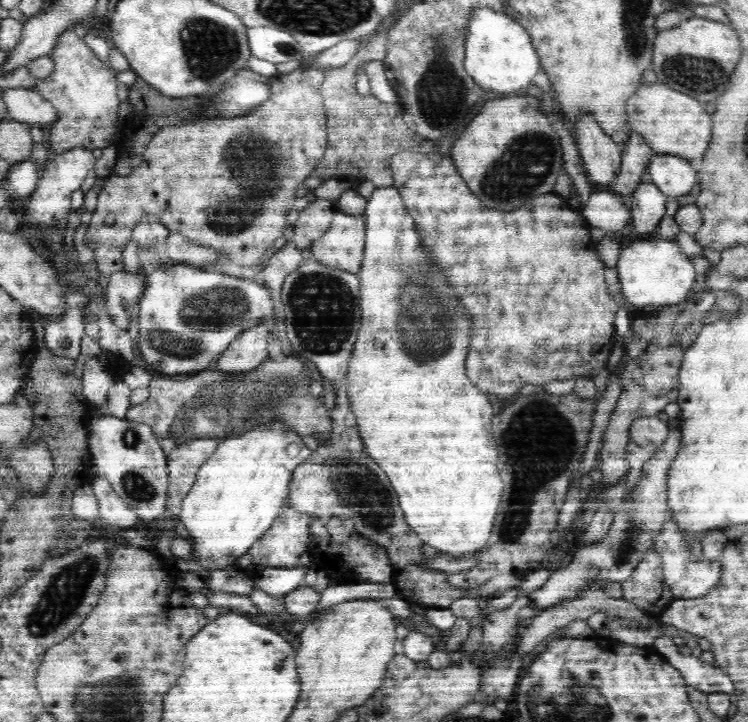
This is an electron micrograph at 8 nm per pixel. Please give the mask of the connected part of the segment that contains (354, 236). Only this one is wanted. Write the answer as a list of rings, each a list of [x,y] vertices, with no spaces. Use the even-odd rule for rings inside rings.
[[[334,211],[329,229],[311,246],[313,258],[335,269],[357,274],[365,249],[365,219]]]

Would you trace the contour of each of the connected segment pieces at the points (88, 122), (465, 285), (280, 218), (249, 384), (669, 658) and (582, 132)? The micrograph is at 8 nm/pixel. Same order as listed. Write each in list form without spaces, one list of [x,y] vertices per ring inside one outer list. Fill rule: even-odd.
[[[64,32],[59,38],[59,43],[49,55],[54,61],[54,68],[46,78],[36,81],[35,88],[38,94],[52,103],[58,113],[58,120],[50,127],[45,128],[49,134],[49,139],[45,143],[49,154],[51,156],[59,155],[77,145],[83,145],[89,149],[103,149],[113,144],[118,121],[118,106],[121,103],[118,93],[116,93],[116,74],[106,67],[104,62],[85,44],[84,40],[74,32]]]
[[[401,149],[395,155],[391,156],[391,171],[393,172],[393,185],[398,188],[403,196],[404,204],[407,205],[407,211],[414,219],[420,239],[428,238],[428,248],[432,248],[432,252],[436,252],[436,260],[440,260],[442,268],[448,268],[448,277],[450,284],[454,286],[456,297],[462,298],[464,309],[471,313],[474,318],[474,334],[471,335],[471,346],[468,348],[467,354],[467,375],[476,380],[476,384],[480,384],[480,388],[484,388],[484,392],[488,394],[500,394],[500,398],[504,396],[517,396],[518,390],[528,384],[548,384],[550,380],[566,381],[567,379],[575,379],[576,382],[584,377],[586,380],[603,380],[604,372],[608,356],[613,349],[613,343],[617,336],[614,331],[614,318],[620,306],[616,302],[616,296],[612,295],[612,288],[608,288],[608,276],[605,276],[606,266],[600,261],[597,253],[597,243],[592,241],[590,236],[590,224],[583,217],[582,213],[578,213],[574,208],[570,210],[570,206],[564,208],[554,208],[554,206],[530,206],[528,212],[526,208],[520,210],[512,210],[512,212],[500,212],[500,210],[490,210],[486,206],[480,204],[480,200],[468,190],[463,175],[456,168],[456,163],[446,154],[420,153],[418,150]],[[558,348],[566,348],[566,354],[552,354]]]
[[[295,65],[288,71],[278,71],[276,75],[271,78],[271,95],[268,100],[264,100],[262,104],[255,106],[248,113],[243,116],[235,116],[228,118],[216,118],[216,120],[208,120],[208,122],[196,122],[196,124],[186,124],[186,126],[168,126],[163,128],[152,137],[150,144],[144,151],[143,160],[140,165],[129,173],[128,176],[118,176],[110,174],[107,177],[107,183],[98,195],[96,208],[91,215],[91,223],[87,228],[87,234],[84,237],[88,248],[92,248],[94,252],[95,262],[97,264],[98,272],[102,272],[104,276],[110,276],[113,272],[123,270],[123,260],[121,259],[121,252],[124,245],[129,241],[133,225],[137,223],[144,215],[152,214],[160,217],[160,220],[167,225],[170,233],[180,233],[190,239],[192,243],[199,245],[206,245],[216,249],[218,253],[218,263],[202,264],[199,268],[211,270],[212,272],[220,272],[243,279],[260,281],[260,272],[258,268],[260,260],[265,250],[273,245],[274,240],[278,236],[282,236],[284,228],[286,228],[286,216],[292,210],[292,204],[296,202],[296,188],[303,186],[304,180],[314,173],[317,164],[324,156],[325,150],[328,146],[327,126],[325,123],[325,108],[323,105],[323,96],[320,94],[321,81],[324,80],[325,71],[317,69],[316,67],[306,67]],[[106,214],[114,214],[115,220],[113,224],[106,224]]]
[[[284,352],[284,356],[268,355],[267,359],[261,361],[255,369],[245,373],[227,373],[219,369],[205,369],[204,372],[190,374],[190,376],[176,376],[176,378],[154,375],[153,380],[149,385],[150,397],[145,402],[142,402],[137,406],[132,406],[128,410],[125,420],[148,425],[153,430],[153,435],[156,437],[158,443],[160,443],[160,447],[164,450],[164,455],[167,459],[167,467],[169,470],[167,510],[166,515],[159,518],[160,526],[162,527],[161,521],[163,517],[169,522],[170,520],[178,520],[181,511],[181,501],[184,500],[184,497],[188,494],[189,489],[194,484],[200,465],[203,465],[205,460],[211,458],[217,448],[220,447],[220,444],[223,444],[224,440],[228,440],[228,437],[243,435],[244,432],[258,426],[284,426],[285,430],[293,431],[293,434],[298,436],[327,436],[332,428],[332,420],[328,414],[328,400],[325,400],[325,396],[315,396],[315,394],[311,392],[311,388],[315,387],[316,382],[322,381],[320,372],[315,370],[313,364],[310,364],[310,361],[300,360],[300,356],[288,356],[288,352]]]
[[[662,624],[661,635],[655,638],[653,645],[665,656],[665,660],[676,670],[679,670],[687,684],[704,693],[728,693],[732,688],[732,679],[713,665],[689,658],[678,651],[674,643],[677,634],[674,625]]]
[[[582,114],[572,124],[575,133],[575,142],[581,156],[581,162],[585,169],[588,181],[595,187],[612,184],[620,172],[620,160],[622,160],[622,146],[616,144],[601,128],[597,120],[591,114]]]

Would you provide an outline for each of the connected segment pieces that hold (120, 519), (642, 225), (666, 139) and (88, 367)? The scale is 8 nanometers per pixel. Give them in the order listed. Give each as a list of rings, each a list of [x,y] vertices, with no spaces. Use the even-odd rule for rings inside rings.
[[[95,476],[90,485],[92,485],[92,491],[98,499],[101,513],[101,520],[97,521],[94,526],[105,526],[105,528],[115,526],[120,529],[132,529],[138,520],[138,516],[112,489],[112,485],[104,476]]]
[[[641,183],[628,199],[633,229],[638,234],[656,232],[666,214],[667,196],[653,183]]]
[[[644,86],[627,100],[628,122],[633,132],[643,136],[656,154],[679,156],[693,161],[708,150],[712,138],[712,118],[706,106],[668,86]]]
[[[90,357],[84,364],[82,382],[83,396],[88,404],[100,407],[106,404],[114,379],[98,357]]]

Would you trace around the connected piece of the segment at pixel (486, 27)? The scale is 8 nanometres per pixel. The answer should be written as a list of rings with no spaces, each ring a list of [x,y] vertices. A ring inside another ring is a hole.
[[[486,7],[472,9],[466,21],[465,59],[466,72],[480,85],[502,94],[532,86],[541,62],[532,46],[531,33],[515,18],[502,10]]]

